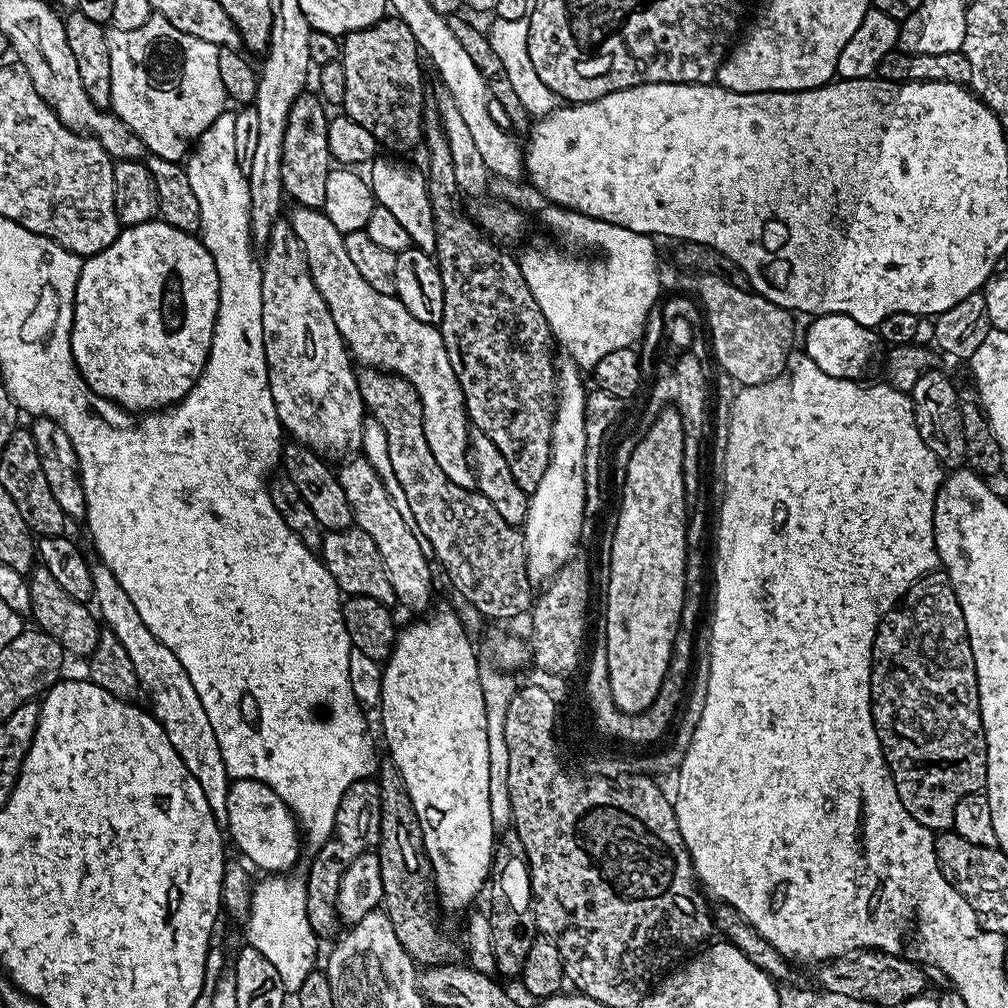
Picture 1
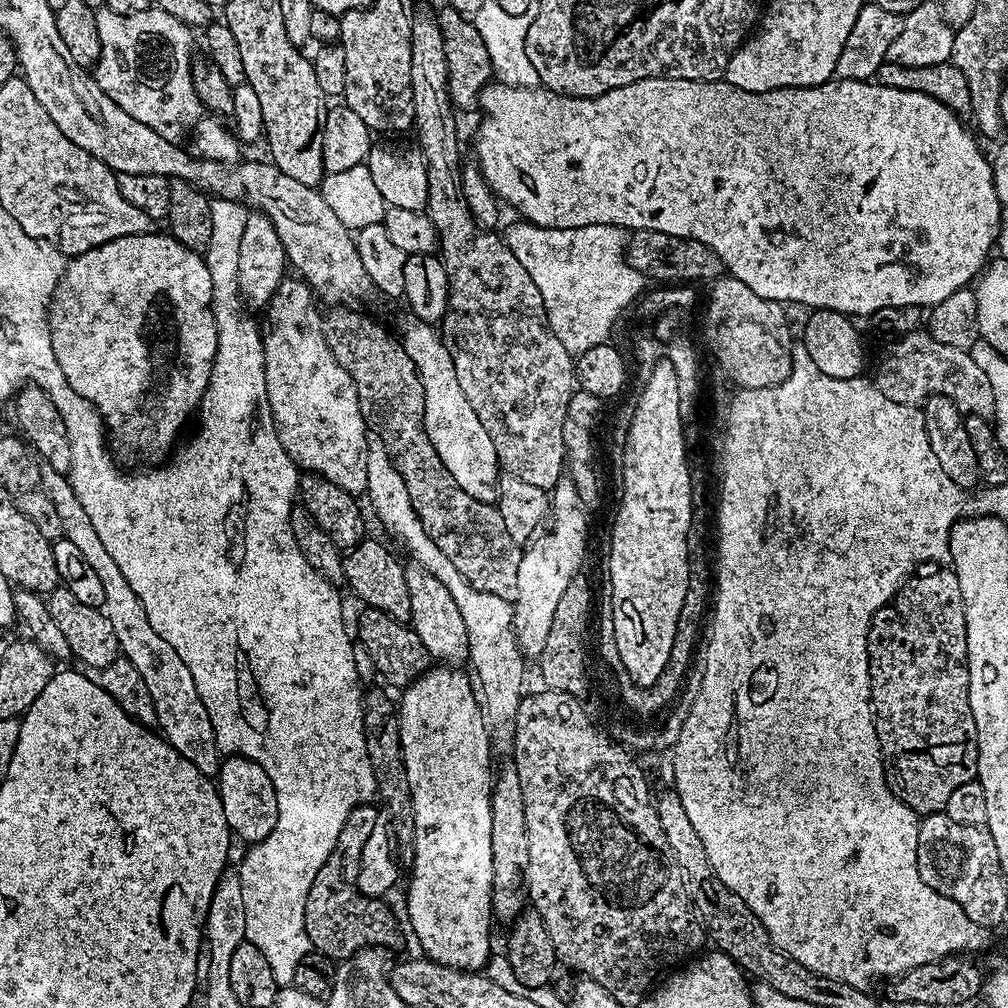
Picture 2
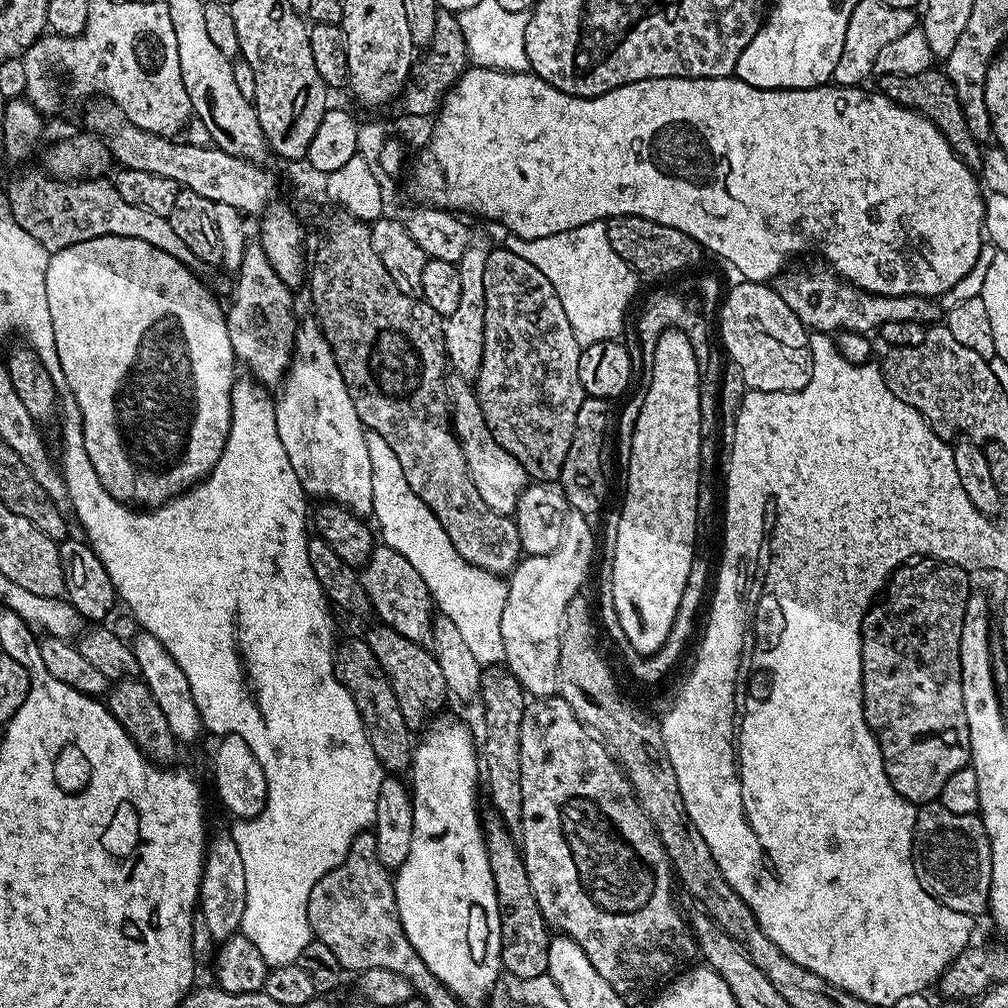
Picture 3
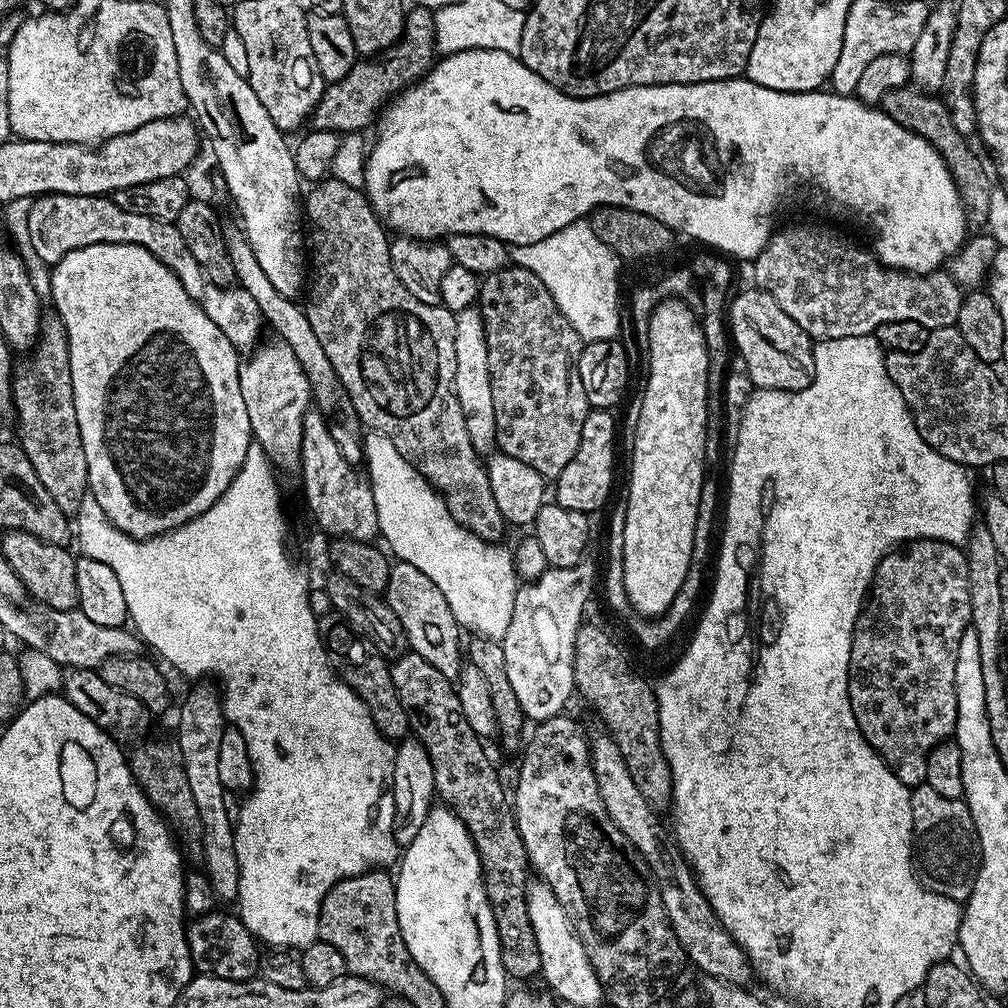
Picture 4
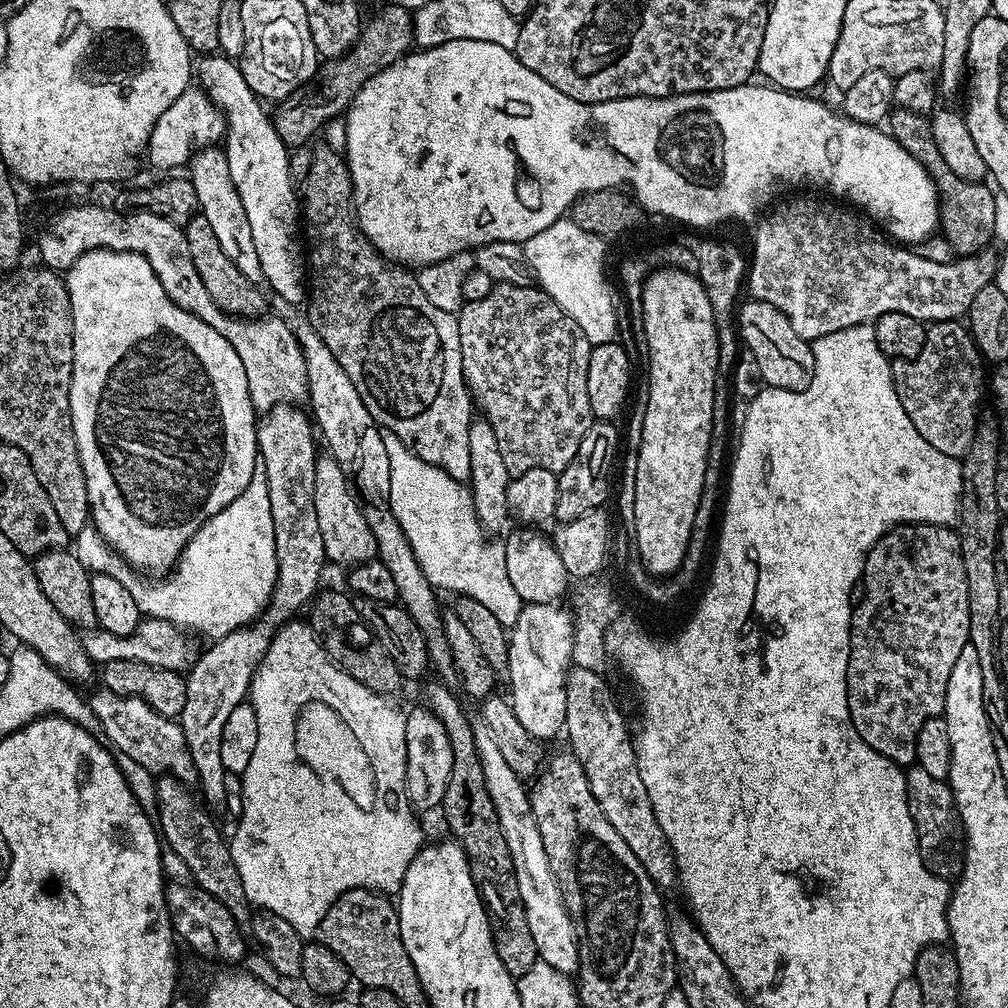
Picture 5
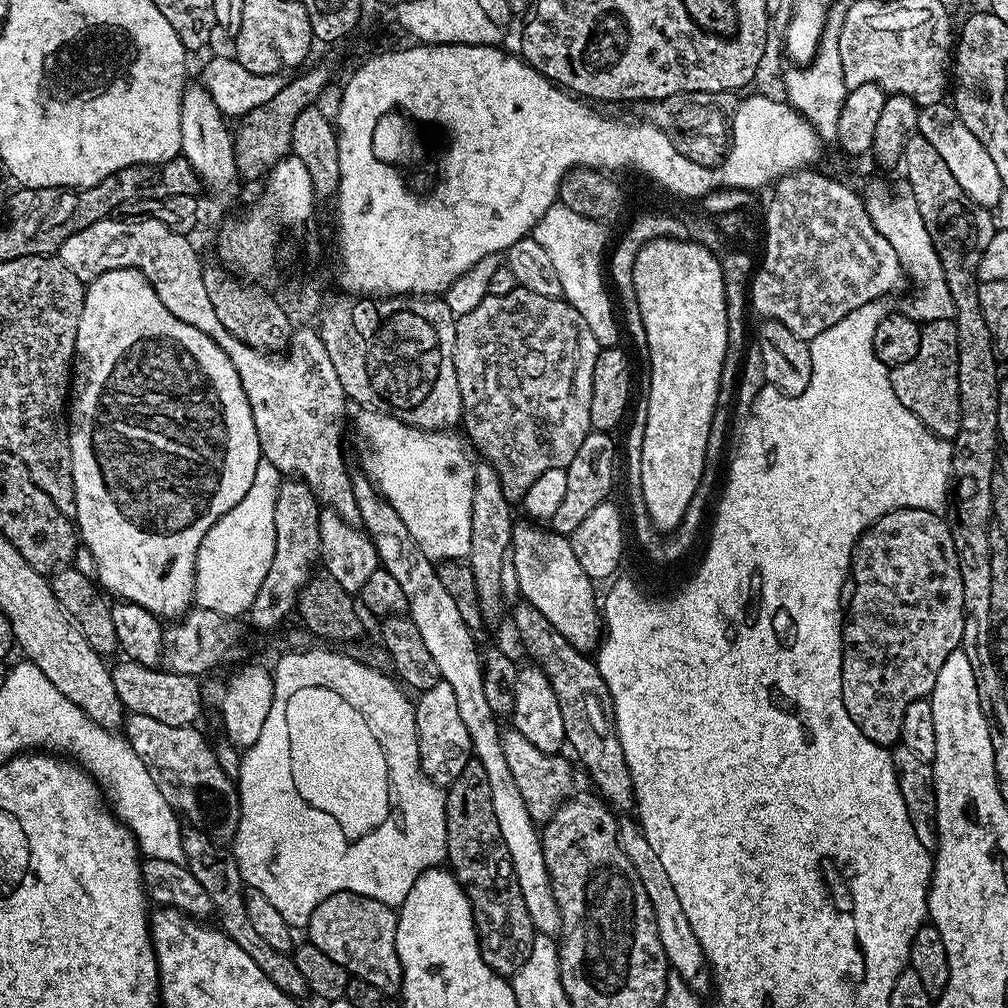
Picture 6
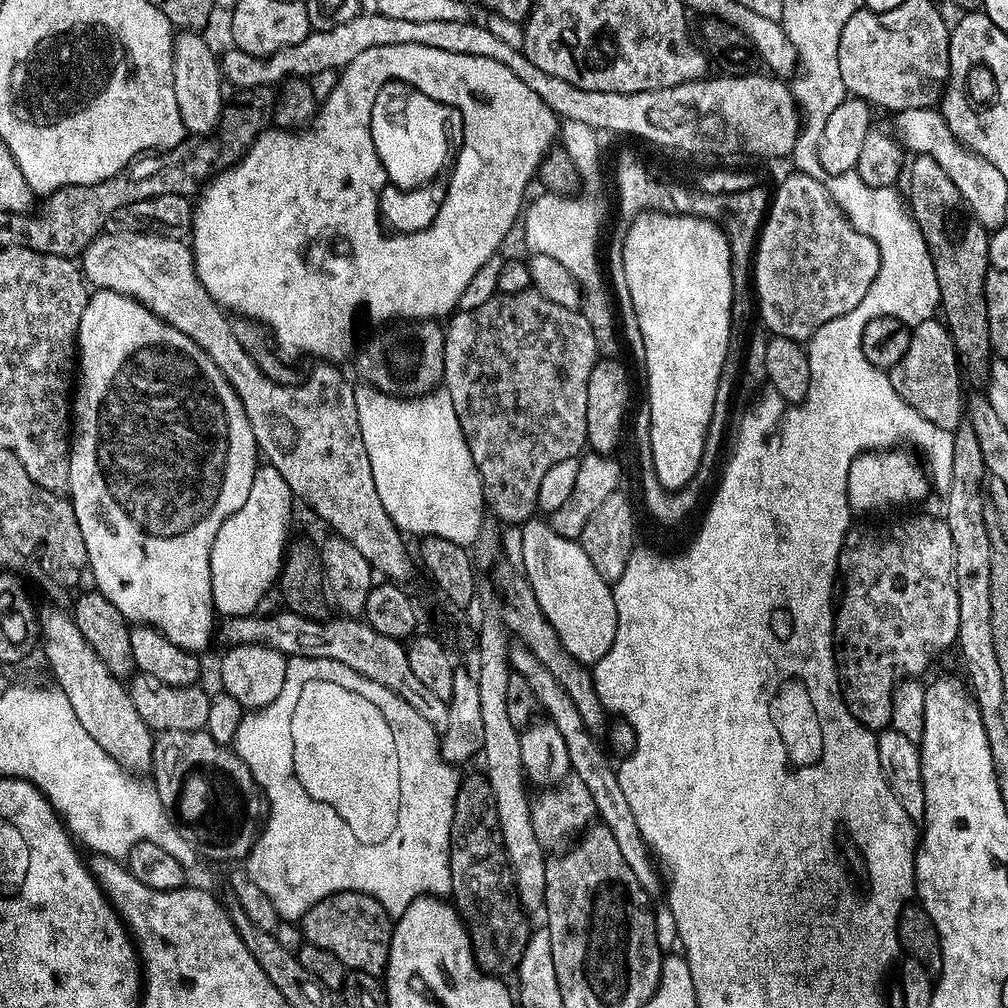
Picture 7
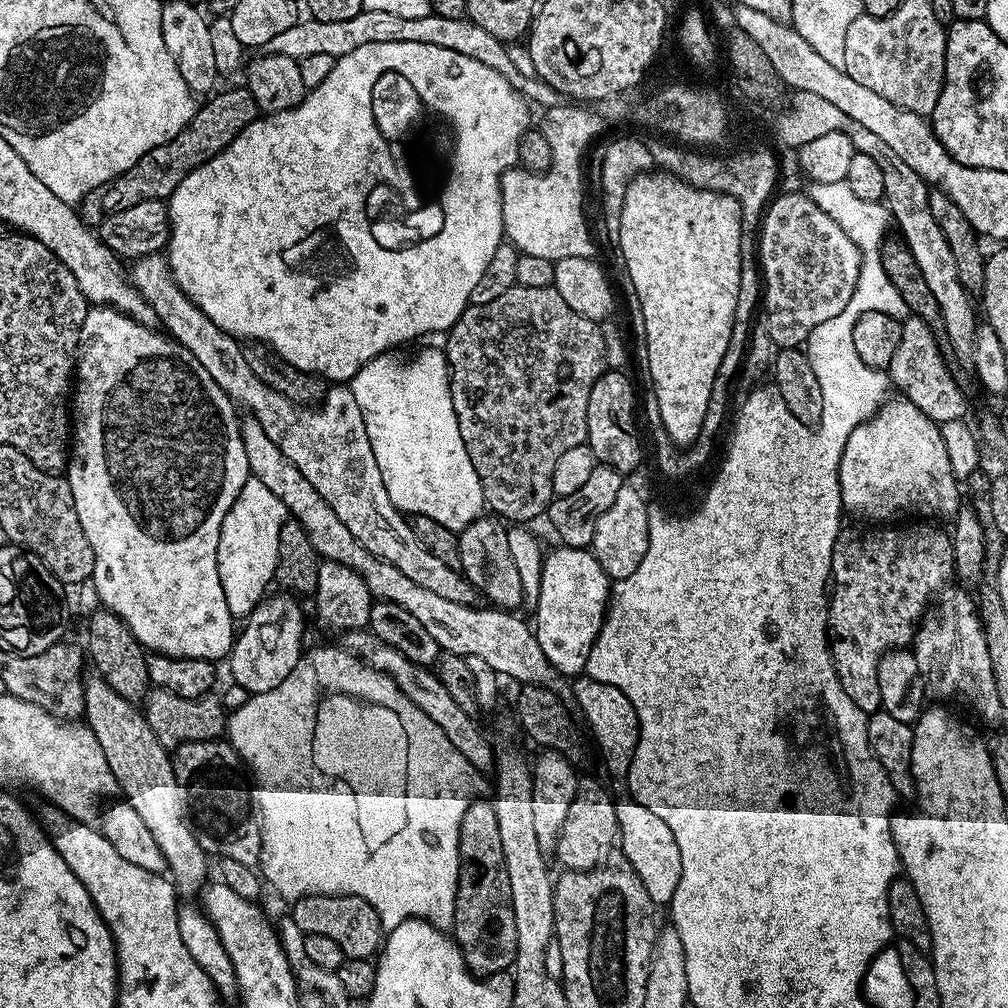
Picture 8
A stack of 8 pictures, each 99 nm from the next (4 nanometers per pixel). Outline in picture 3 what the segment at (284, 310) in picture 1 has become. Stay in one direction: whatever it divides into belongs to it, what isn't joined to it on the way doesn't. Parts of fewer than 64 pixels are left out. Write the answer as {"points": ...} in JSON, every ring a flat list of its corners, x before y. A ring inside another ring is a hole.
{"points":[[315,319,301,323,296,330,296,349,292,352,292,365,279,385,280,397,276,396,276,425,278,438,282,438,282,446,286,446,286,460,294,466,294,474,298,474,298,482,302,490,317,501,343,504,345,508,361,518,373,515,374,474,370,470,370,450,366,450,365,426,358,418,358,410,354,410,354,402,350,398,350,390,346,390,346,382,342,378,342,370,338,370,338,362,330,350,330,342,322,334]]}

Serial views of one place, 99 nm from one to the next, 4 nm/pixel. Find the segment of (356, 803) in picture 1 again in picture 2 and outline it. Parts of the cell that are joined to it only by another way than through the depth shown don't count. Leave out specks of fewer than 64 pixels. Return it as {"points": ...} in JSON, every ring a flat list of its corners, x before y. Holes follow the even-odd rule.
{"points":[[366,803,350,810,330,858,326,858,322,870,314,874,314,882,308,885,304,929,313,949,335,962,348,960,363,948,392,950,400,940,400,928,396,925,396,916,384,905,385,901,372,900,356,889,362,846,366,846,370,830,374,830,374,826,378,823,377,809,372,807,371,803]]}

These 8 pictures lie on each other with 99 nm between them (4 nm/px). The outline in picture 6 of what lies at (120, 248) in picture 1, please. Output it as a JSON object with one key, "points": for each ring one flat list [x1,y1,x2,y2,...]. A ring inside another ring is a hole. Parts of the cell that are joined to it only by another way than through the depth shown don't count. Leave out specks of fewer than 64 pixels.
{"points":[[133,268,110,270,85,287,82,314,78,318,76,354,81,361,84,359,84,385,77,396,75,393,70,404,68,437,76,495,74,523,79,539,97,563,98,583,105,593,113,597,116,595,120,600,134,602,165,621,175,621,193,607,196,594,196,555,198,546,202,546,202,538,206,538,206,530,210,530,210,526,214,526,214,522,218,522,222,514,234,510,234,506,238,506,238,502,246,498,246,490,250,490,262,459,246,390,242,390,238,370,234,370,234,362,226,358,222,346,218,346,214,338,202,334,198,326,189,326,187,322,182,322,182,318,174,318,174,314,170,314,170,310,162,306,162,298,158,298,154,286,150,286,147,278]]}

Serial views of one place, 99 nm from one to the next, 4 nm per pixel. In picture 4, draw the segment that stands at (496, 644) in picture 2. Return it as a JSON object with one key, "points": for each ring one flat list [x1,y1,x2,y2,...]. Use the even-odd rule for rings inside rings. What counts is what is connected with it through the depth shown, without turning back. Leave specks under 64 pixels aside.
{"points":[[369,431,364,440,364,456,368,459,368,468,372,471,370,483,374,494,374,506,380,509,380,536,383,539,396,540,396,560,410,562,410,566,422,570,438,590,442,590,442,598,450,602,450,610,454,610,454,618,461,629,477,636,485,636,491,640,503,641,506,629,510,626,510,618,514,614,514,598,518,587,518,575,513,564,513,549,503,548,500,542,489,542,478,538,470,530,466,530,450,514,446,502,440,493,428,483,427,478,398,450,394,450,394,442,390,438]]}

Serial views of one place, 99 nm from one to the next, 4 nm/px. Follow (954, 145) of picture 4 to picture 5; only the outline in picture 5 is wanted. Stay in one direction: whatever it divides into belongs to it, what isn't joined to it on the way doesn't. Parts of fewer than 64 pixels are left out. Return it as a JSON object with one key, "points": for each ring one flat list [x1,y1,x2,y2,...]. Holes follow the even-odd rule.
{"points":[[893,107,892,111,888,113,886,131,889,136,900,143,902,150,914,154,914,158,918,158,918,162,922,162,922,166,935,182,936,197,940,199,938,228,944,239,950,242,953,253,971,254,987,249,991,245,988,243,993,243,995,234,996,192,991,187,988,189,987,183,962,178,958,174,954,174,954,170,950,170,950,166,946,166,946,158,942,158,942,150,938,150,938,142,932,133,931,119,925,113,915,112,909,108]]}

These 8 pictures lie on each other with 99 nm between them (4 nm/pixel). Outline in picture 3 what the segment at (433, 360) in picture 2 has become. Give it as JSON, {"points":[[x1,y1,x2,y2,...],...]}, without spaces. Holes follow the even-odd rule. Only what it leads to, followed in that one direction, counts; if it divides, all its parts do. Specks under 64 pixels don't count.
{"points":[[456,378,453,384,451,381,450,423,456,433,456,439,460,441,460,449,466,458,470,478,474,486,478,486,478,494,482,494,482,502,486,502,486,506,490,506,494,514,512,516,522,490,530,483,530,477,527,470,496,441,492,431,484,424,479,399,467,379]]}

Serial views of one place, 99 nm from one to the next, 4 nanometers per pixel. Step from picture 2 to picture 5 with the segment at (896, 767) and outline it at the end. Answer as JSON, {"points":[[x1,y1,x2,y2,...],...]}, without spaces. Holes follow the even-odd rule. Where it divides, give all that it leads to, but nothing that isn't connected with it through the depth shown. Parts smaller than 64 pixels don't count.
{"points":[[900,524,891,528,886,535,878,538,874,546,864,555,864,575,862,577,862,592,864,597,855,601,852,609,852,633,850,634,850,658,846,670,846,694,848,709,854,730,878,754,890,758,895,764,912,766,916,764,916,739,918,730,930,718,943,717,946,702,946,685,950,683,950,670,954,670,954,662,958,662,958,654,962,654,962,646,970,643,970,594,966,586,966,570,962,558,959,531,942,524]]}

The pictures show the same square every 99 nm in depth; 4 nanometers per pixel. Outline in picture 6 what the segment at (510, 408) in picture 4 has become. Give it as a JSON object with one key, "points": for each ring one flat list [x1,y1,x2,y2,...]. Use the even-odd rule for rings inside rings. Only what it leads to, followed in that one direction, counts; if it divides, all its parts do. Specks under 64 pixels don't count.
{"points":[[519,286,510,290,510,294,488,295,482,302,478,302,478,306,474,306,474,310,470,310,470,314,462,314,458,317,456,345,454,346,454,370,458,374,458,390,464,407,462,428,465,428,463,431,470,441,471,447,477,453,480,451,484,455,481,457,496,467,496,473,502,482,502,490,508,500,523,501,526,490,530,490,530,486,534,486,534,482,539,476,546,474,546,470,567,468,568,463,574,458,574,454,578,454,578,446,582,446,582,442,586,442,589,432,593,431,590,422,590,394,592,393,592,379,594,378,594,362,598,362,600,349,600,343,594,338,590,326,586,326,582,314,578,314,578,310,574,310,574,306,570,306,567,300,534,294]]}

